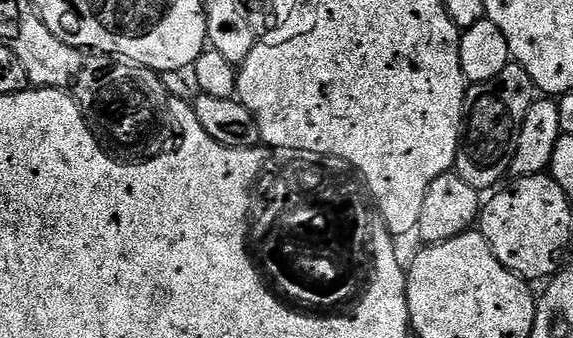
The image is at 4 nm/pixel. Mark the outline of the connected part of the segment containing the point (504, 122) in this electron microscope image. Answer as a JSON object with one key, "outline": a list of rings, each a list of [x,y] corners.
{"outline":[[[514,62],[507,64],[497,78],[468,87],[465,127],[461,133],[459,152],[455,155],[454,171],[462,180],[469,182],[469,186],[480,190],[494,189],[500,183],[498,180],[510,173],[525,114],[529,114],[529,106],[536,98],[535,83],[527,71]]]}

